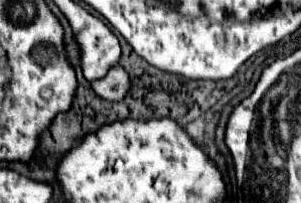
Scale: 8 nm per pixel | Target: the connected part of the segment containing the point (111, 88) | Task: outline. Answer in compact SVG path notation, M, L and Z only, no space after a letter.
M114 65L102 79L92 81L90 85L98 97L106 101L122 101L126 91L130 89L130 79L120 65Z

